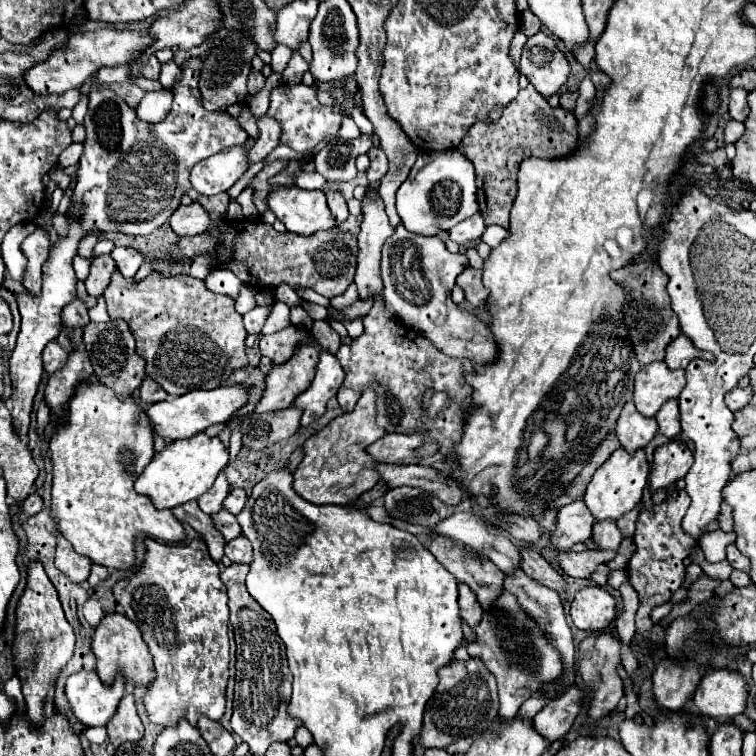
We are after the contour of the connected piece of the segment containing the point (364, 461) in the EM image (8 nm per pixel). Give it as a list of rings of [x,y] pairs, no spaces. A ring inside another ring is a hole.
[[[364,390],[352,412],[334,418],[326,428],[304,442],[304,460],[296,468],[292,484],[296,494],[300,494],[304,500],[312,504],[350,506],[360,498],[362,492],[370,490],[380,480],[380,474],[374,470],[376,460],[372,460],[364,450],[364,446],[370,446],[386,434],[374,422],[374,398],[374,390]]]

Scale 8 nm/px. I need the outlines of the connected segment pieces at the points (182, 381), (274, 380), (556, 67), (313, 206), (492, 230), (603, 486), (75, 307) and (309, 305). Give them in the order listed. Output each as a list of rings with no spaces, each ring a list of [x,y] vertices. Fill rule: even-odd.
[[[114,270],[110,286],[104,290],[104,300],[108,306],[110,320],[124,320],[130,326],[130,332],[136,340],[138,354],[146,360],[146,374],[156,378],[156,382],[170,394],[182,396],[192,390],[214,390],[228,380],[228,376],[248,366],[246,358],[246,330],[242,324],[242,316],[234,308],[234,300],[226,294],[216,294],[206,288],[204,280],[194,276],[162,276],[148,274],[142,280],[124,278],[120,270]]]
[[[302,346],[286,364],[274,366],[266,376],[266,388],[256,404],[256,412],[272,412],[290,408],[294,398],[310,386],[314,368],[318,364],[318,348]]]
[[[538,32],[524,44],[520,72],[544,98],[550,98],[568,82],[570,62],[552,36]]]
[[[272,186],[266,204],[288,230],[304,236],[336,226],[322,190]]]
[[[490,225],[485,229],[481,239],[487,243],[490,248],[494,248],[498,246],[498,244],[500,244],[500,242],[502,242],[507,235],[508,231],[501,226]]]
[[[624,448],[614,450],[614,454],[610,454],[610,458],[594,472],[584,494],[584,502],[592,512],[594,520],[618,520],[626,512],[634,510],[642,502],[642,492],[648,484],[648,474],[650,464],[644,450],[638,450],[636,454],[628,454]]]
[[[74,298],[70,304],[64,306],[62,310],[62,324],[68,328],[84,328],[88,320],[88,306],[84,302],[78,302],[78,298]]]
[[[302,301],[302,307],[308,312],[313,321],[324,320],[328,316],[326,307],[308,301]]]

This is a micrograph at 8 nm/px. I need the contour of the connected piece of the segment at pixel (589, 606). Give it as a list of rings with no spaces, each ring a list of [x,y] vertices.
[[[584,586],[570,604],[570,616],[580,630],[602,630],[616,618],[616,600],[602,586]]]

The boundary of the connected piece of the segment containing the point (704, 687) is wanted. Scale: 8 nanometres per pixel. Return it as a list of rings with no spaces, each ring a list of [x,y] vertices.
[[[716,668],[700,680],[692,700],[702,716],[730,720],[736,714],[744,712],[748,700],[748,686],[740,672]]]

